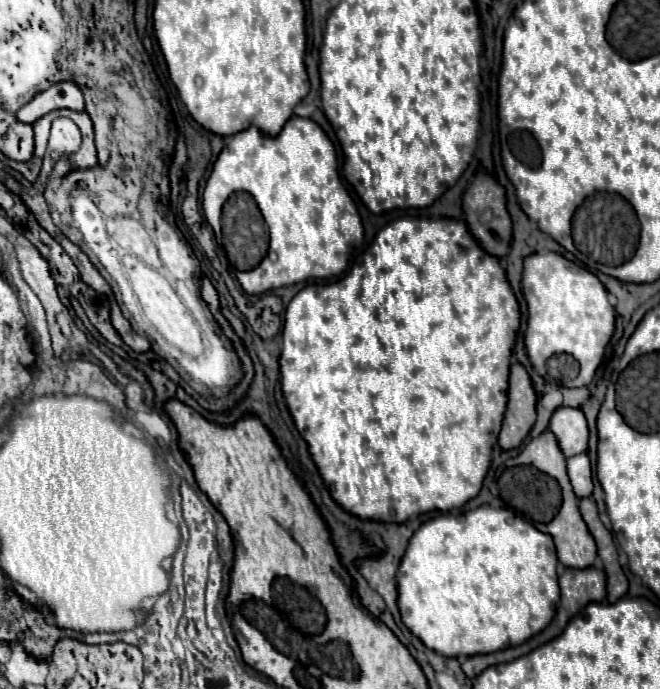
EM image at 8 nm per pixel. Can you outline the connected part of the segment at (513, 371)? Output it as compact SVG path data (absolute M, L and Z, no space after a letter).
M512 364L510 368L510 388L508 388L508 410L502 422L498 442L504 450L518 448L528 436L536 420L536 392L532 380L522 364Z

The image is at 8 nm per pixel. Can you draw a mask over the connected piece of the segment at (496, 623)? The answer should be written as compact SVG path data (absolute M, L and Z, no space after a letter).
M480 506L480 508L474 508L474 510L462 512L462 514L440 514L440 516L432 518L432 520L428 520L426 524L422 524L414 532L414 536L408 542L406 554L404 554L402 562L400 562L400 568L398 568L398 608L400 608L400 614L402 614L402 622L430 650L434 650L434 652L438 652L442 656L474 656L474 654L488 654L488 652L496 652L496 650L518 646L524 640L528 640L534 634L538 634L540 630L544 630L550 624L550 620L552 620L552 616L556 612L556 604L560 600L556 566L558 566L558 556L556 556L556 548L554 548L552 536L536 530L532 524L528 524L526 520L522 520L520 516L516 516L508 508Z

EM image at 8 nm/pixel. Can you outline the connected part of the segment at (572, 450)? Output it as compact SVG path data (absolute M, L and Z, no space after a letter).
M568 406L558 408L552 414L548 430L556 434L558 444L566 456L586 452L590 432L588 432L586 416L580 408L568 408Z

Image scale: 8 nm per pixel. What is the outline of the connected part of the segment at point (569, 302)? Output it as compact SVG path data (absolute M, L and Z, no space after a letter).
M536 252L524 260L522 290L528 302L526 350L528 356L536 356L534 368L546 380L552 380L546 360L554 354L572 354L578 360L578 374L572 380L564 380L566 386L574 388L590 384L616 324L616 310L608 300L604 284L592 272L566 260L562 254Z

